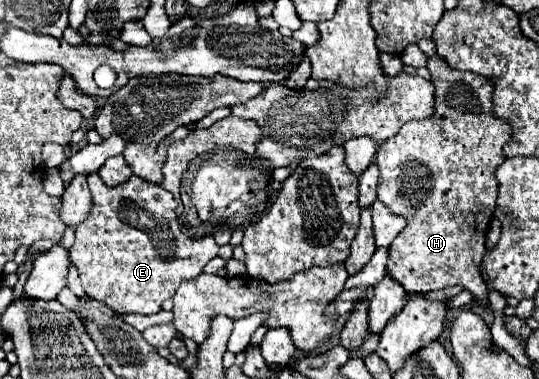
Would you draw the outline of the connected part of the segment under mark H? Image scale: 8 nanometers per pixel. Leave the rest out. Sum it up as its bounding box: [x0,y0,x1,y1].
[377,56,509,296]

